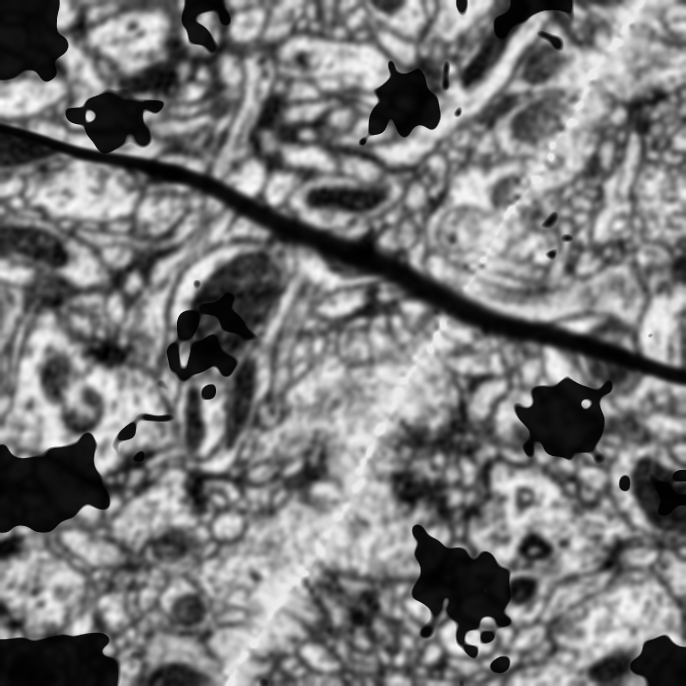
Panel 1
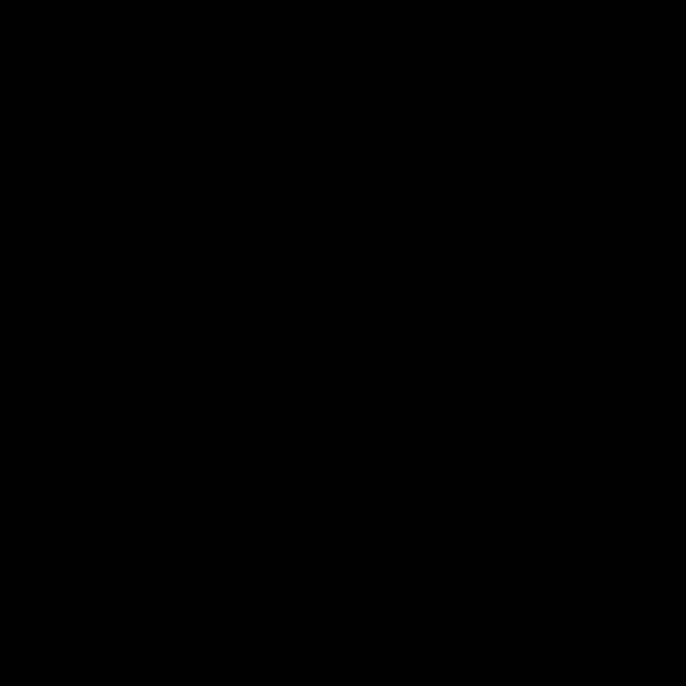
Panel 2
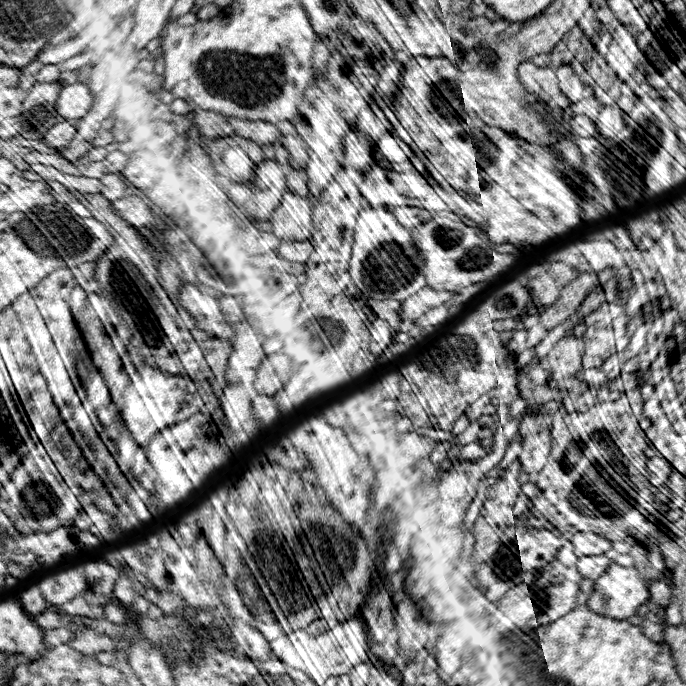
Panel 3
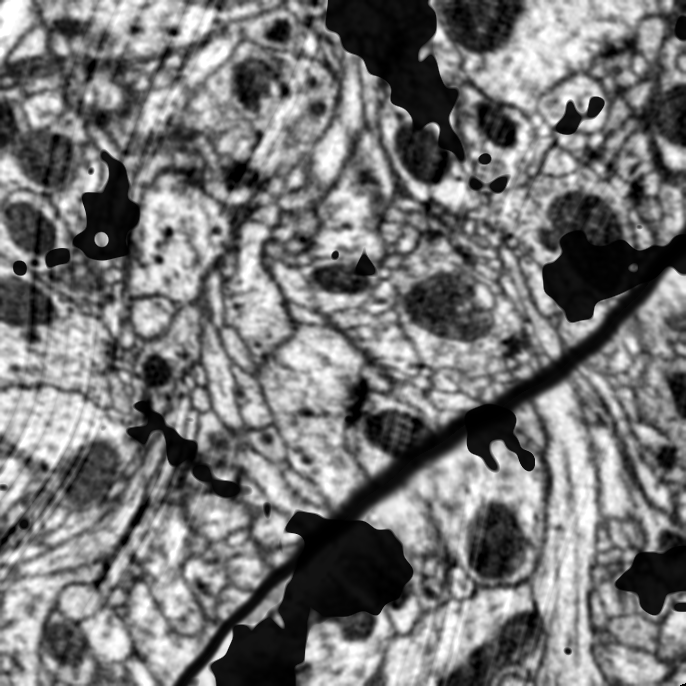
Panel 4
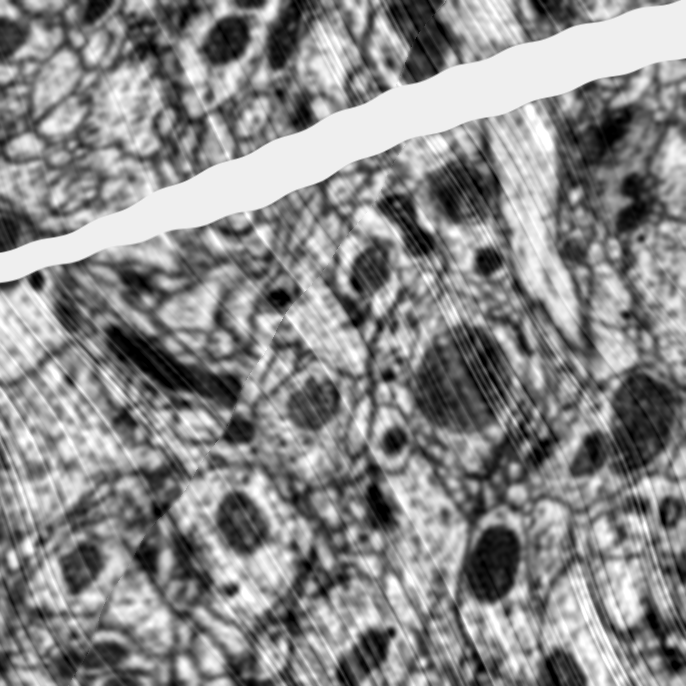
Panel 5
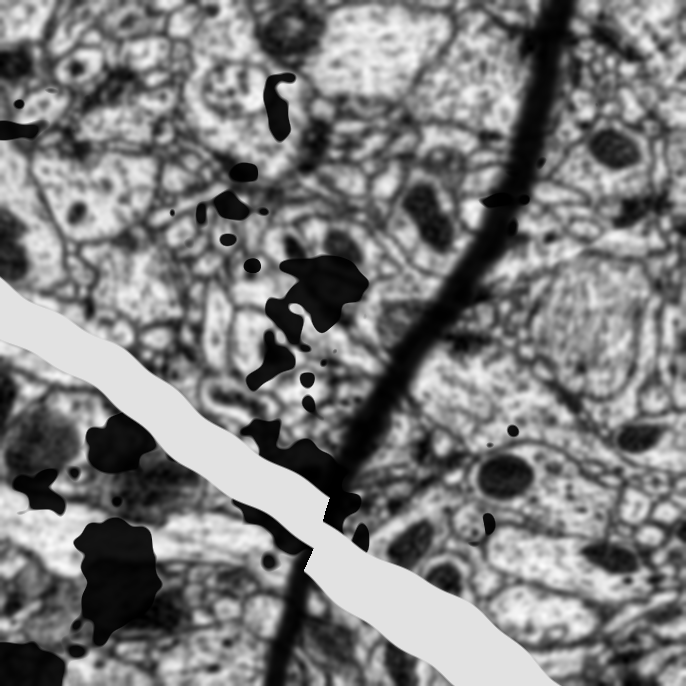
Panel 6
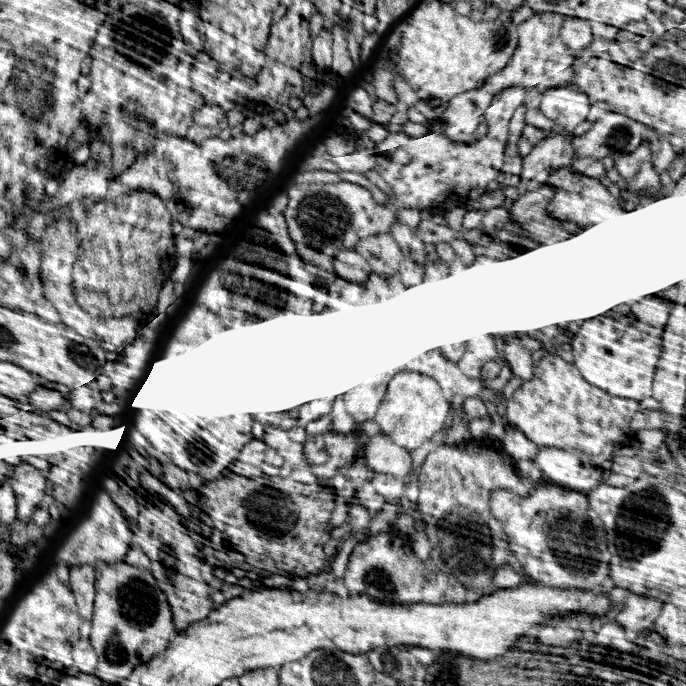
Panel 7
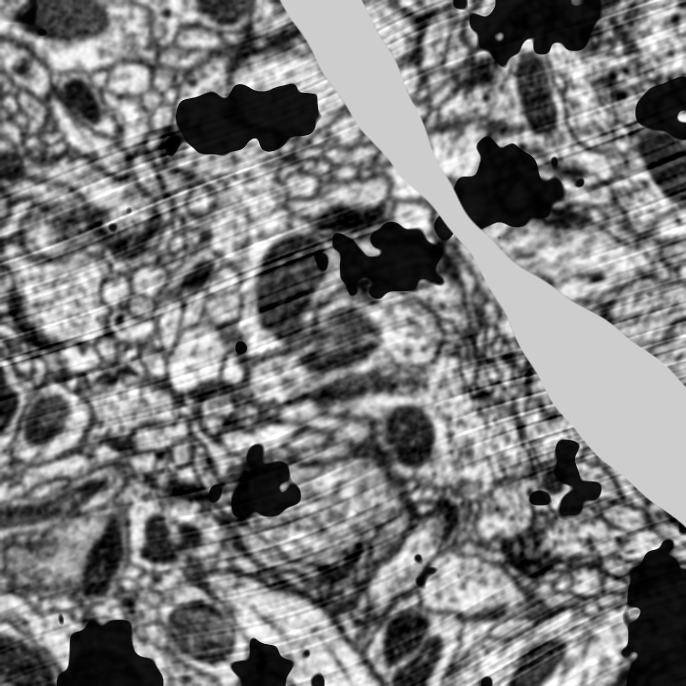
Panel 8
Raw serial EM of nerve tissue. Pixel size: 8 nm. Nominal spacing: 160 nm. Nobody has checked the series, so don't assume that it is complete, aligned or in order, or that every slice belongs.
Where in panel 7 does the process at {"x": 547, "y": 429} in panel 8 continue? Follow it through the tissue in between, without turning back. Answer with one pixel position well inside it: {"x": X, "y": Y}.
{"x": 58, "y": 247}

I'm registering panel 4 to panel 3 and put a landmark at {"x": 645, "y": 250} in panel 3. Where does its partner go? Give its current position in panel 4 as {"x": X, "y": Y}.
{"x": 610, "y": 381}

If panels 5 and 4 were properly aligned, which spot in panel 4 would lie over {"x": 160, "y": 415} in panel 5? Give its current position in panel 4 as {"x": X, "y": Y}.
{"x": 139, "y": 338}

